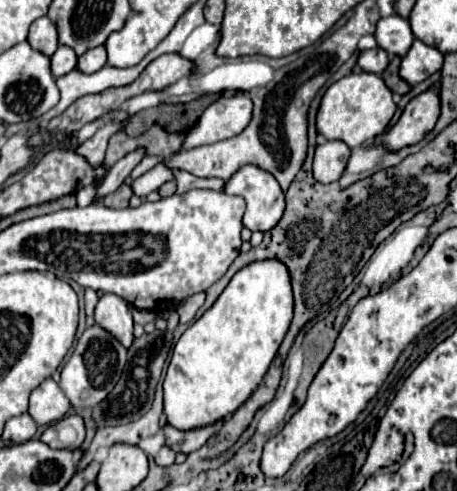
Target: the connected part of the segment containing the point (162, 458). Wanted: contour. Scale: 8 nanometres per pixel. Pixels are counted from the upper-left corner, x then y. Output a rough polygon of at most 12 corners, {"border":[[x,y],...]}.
{"border":[[167,445],[155,455],[155,463],[169,467],[175,463],[175,453]]}

